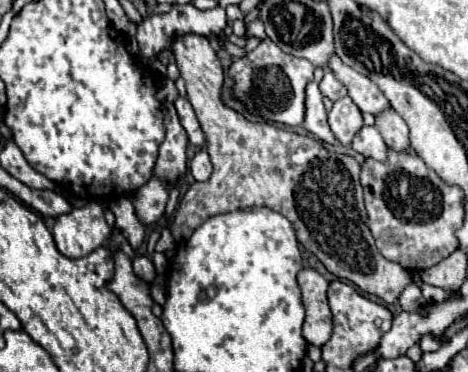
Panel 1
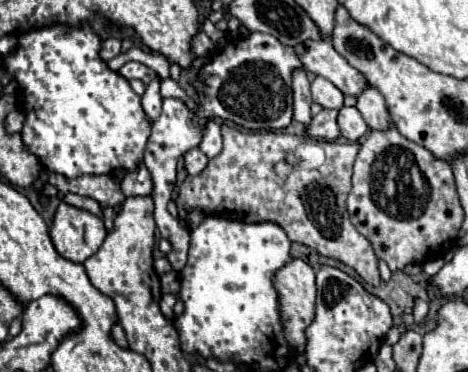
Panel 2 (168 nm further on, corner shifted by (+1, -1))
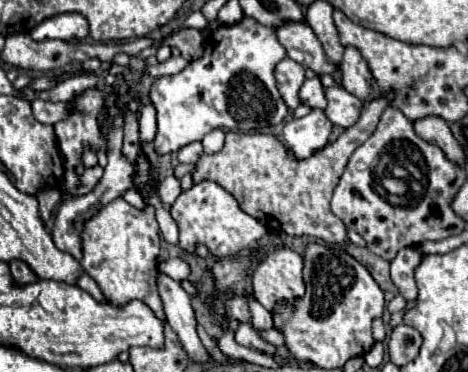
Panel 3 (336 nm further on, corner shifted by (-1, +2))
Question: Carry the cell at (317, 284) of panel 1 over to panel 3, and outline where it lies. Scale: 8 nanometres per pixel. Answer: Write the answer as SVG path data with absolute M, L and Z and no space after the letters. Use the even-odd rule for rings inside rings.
M288 247L268 253L254 271L254 297L270 313L274 313L278 303L294 305L306 293L302 267L302 257Z

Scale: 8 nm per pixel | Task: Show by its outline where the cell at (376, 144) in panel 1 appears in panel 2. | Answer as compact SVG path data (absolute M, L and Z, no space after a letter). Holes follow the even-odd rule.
M342 106L338 110L338 126L340 126L340 134L350 142L358 142L368 132L364 118L354 106Z

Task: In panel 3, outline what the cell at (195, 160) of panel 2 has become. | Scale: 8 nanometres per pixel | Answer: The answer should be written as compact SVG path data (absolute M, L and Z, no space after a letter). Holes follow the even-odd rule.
M190 143L190 145L184 145L180 151L178 151L178 159L180 163L190 163L194 165L202 155L202 143Z

